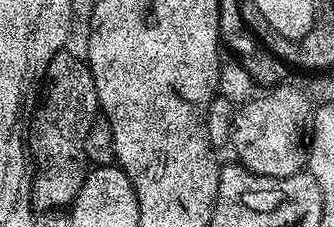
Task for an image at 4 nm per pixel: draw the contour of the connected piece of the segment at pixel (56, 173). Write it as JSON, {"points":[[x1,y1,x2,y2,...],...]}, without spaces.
{"points":[[54,58,54,66,50,66,50,98,46,98,46,106,42,106,42,114,38,114,38,122,34,122,34,154,38,154,38,182,30,182,30,203,35,211,60,210,69,207,76,200,87,174,82,170,82,138,86,138,86,126,90,126,90,114,94,112,96,84,92,80,89,65,78,66,74,58]]}

